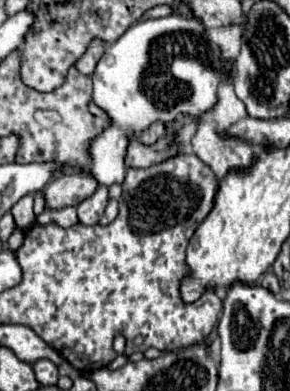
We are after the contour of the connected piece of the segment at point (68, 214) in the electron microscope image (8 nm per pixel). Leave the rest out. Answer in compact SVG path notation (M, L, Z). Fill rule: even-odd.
M46 207L46 209L36 217L36 223L42 223L42 225L56 223L56 225L60 225L60 227L72 227L72 225L78 223L76 207L62 207L62 209L50 209L50 207Z

